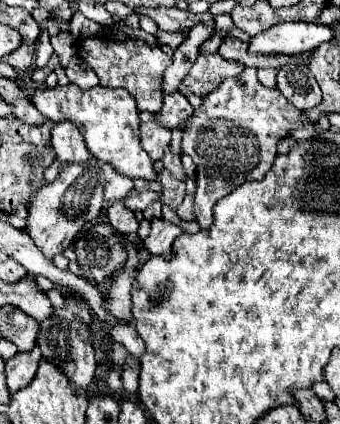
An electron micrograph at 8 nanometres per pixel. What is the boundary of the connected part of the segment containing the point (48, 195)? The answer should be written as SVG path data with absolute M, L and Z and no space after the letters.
M90 159L88 163L68 163L68 167L62 167L60 177L54 183L46 183L32 195L28 205L28 217L24 231L30 235L30 239L36 243L36 247L52 259L56 253L62 253L68 249L76 237L76 233L88 223L94 221L102 209L102 193L104 193L104 173L96 159Z

